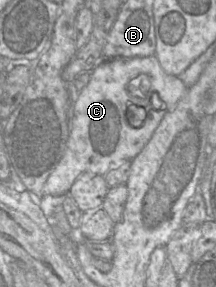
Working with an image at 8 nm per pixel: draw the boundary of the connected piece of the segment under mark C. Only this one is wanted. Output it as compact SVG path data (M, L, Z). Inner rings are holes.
M155 54L145 57L102 59L91 71L90 81L79 91L78 98L71 107L70 132L66 148L62 158L44 184L44 194L49 194L54 197L64 197L69 193L75 180L84 173L105 175L112 167L124 161L131 161L134 159L151 139L154 131L159 126L164 116L168 112L174 110L187 90L188 87L178 76L168 74L163 70ZM140 74L149 76L150 90L151 92L159 94L159 97L162 100L162 107L160 109L155 109L152 106L151 95L150 104L148 106L134 104L135 106L145 108L147 112L143 124L139 127L135 127L129 122L128 108L132 103L132 98L139 100L136 98L139 96L135 96L129 92L129 83Z

